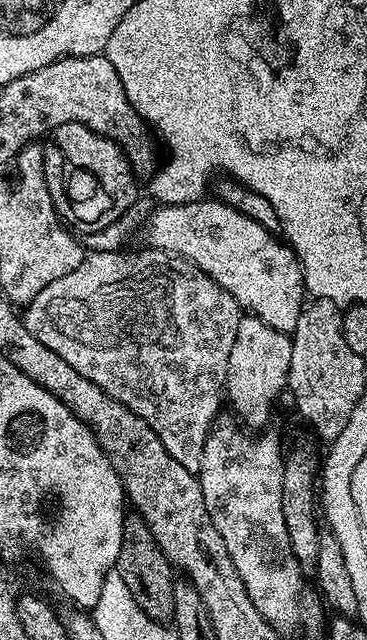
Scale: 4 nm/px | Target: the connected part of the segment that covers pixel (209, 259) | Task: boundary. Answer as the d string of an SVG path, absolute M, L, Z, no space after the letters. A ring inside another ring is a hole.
M211 198L156 206L156 211L145 219L147 239L151 242L148 244L172 256L188 259L191 262L188 264L202 271L215 286L228 291L244 312L255 314L273 325L273 329L294 332L305 303L299 256L245 212Z

